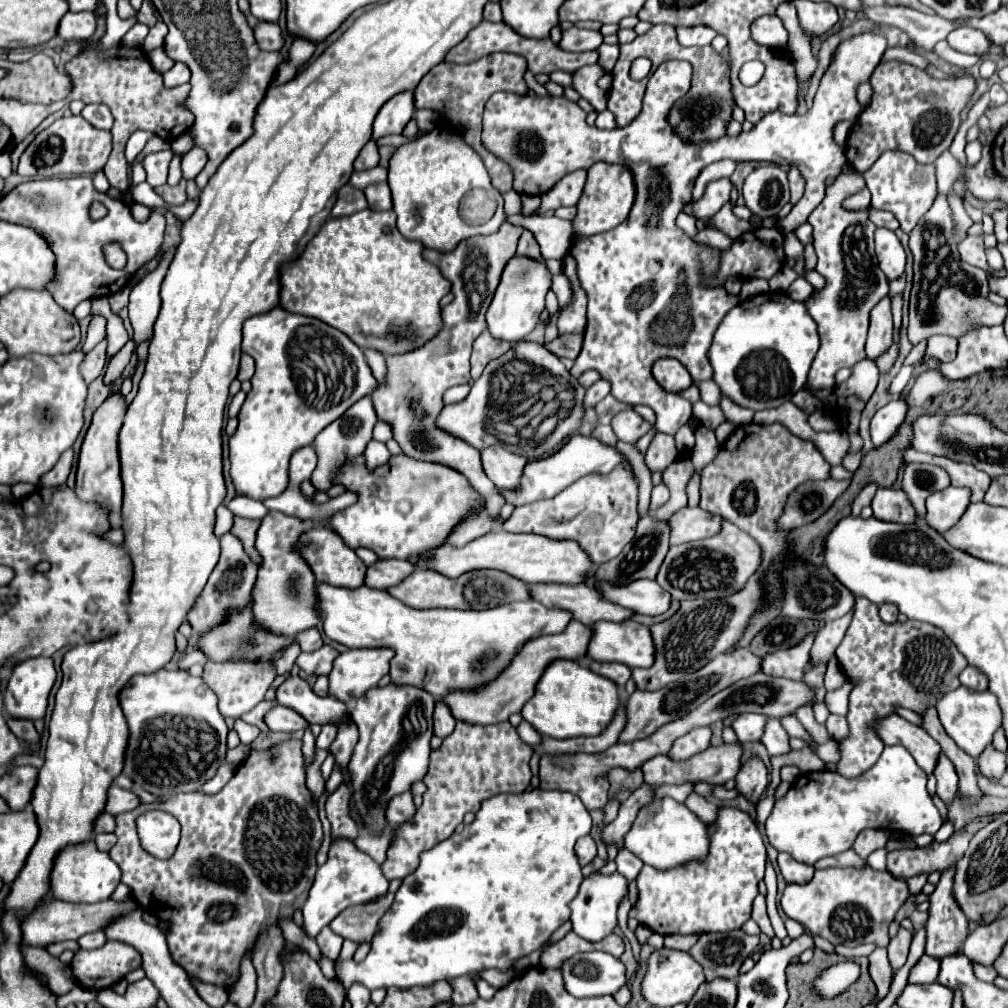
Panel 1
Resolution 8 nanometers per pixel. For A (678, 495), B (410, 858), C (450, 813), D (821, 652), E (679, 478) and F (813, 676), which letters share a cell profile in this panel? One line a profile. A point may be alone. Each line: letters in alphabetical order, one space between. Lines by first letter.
A E
B C
D
F

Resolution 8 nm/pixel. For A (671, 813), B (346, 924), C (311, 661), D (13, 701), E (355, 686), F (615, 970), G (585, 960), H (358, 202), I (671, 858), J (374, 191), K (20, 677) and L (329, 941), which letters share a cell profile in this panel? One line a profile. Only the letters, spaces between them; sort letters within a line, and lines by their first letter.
A I
B
C
D K
E
F G
H
J
L

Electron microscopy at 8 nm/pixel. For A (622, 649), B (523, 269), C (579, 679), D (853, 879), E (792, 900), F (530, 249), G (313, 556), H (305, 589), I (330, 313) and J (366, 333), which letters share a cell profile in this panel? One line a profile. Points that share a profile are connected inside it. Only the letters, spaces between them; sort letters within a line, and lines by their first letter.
A
B
C
D E
F
G
H
I J

